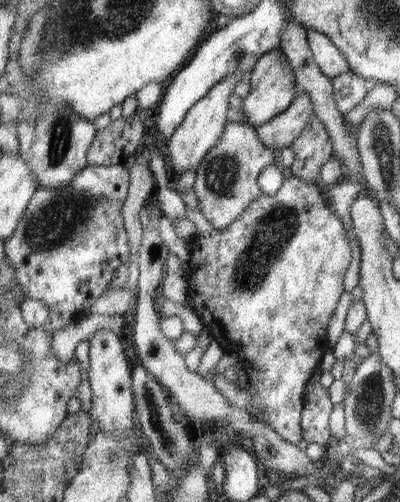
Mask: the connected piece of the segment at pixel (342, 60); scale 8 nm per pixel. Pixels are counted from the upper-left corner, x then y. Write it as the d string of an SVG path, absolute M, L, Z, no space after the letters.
M316 30L310 32L308 41L315 61L327 77L333 79L343 73L352 72L345 53L325 33Z

